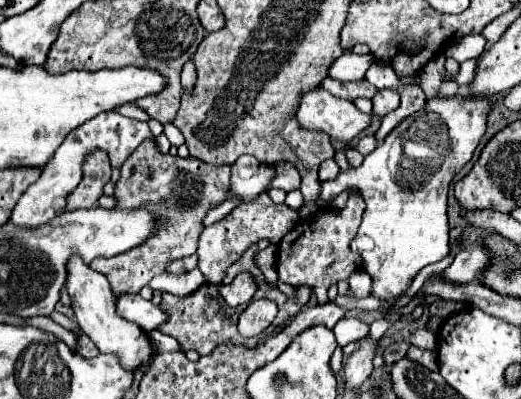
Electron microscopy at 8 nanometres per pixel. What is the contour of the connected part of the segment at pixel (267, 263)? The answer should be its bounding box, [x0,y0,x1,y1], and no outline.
[253,243,277,287]

